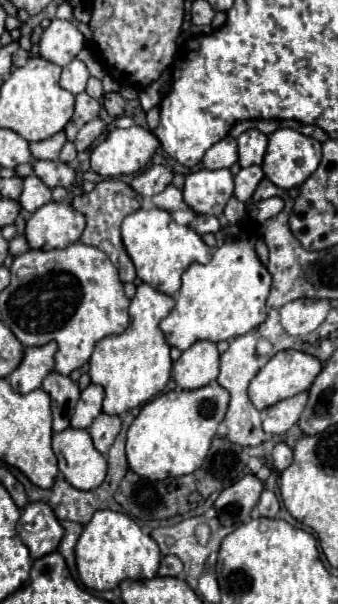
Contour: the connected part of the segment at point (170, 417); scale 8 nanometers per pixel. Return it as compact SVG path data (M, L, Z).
M212 382L198 390L172 390L146 402L128 428L126 458L130 470L148 480L192 474L200 468L210 450L216 428L228 410L228 400L228 392Z

